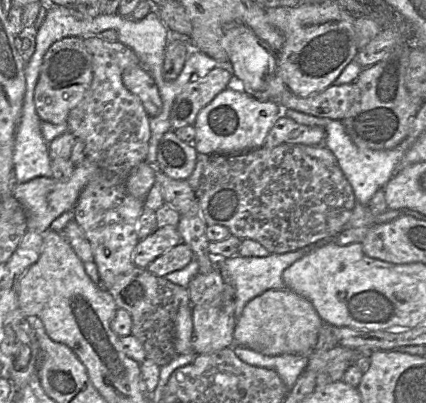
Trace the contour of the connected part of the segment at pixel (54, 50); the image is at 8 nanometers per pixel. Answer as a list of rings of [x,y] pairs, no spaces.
[[[68,37],[52,44],[43,57],[34,90],[35,109],[40,120],[57,125],[65,123],[70,111],[83,99],[92,79],[91,56],[84,39]]]

